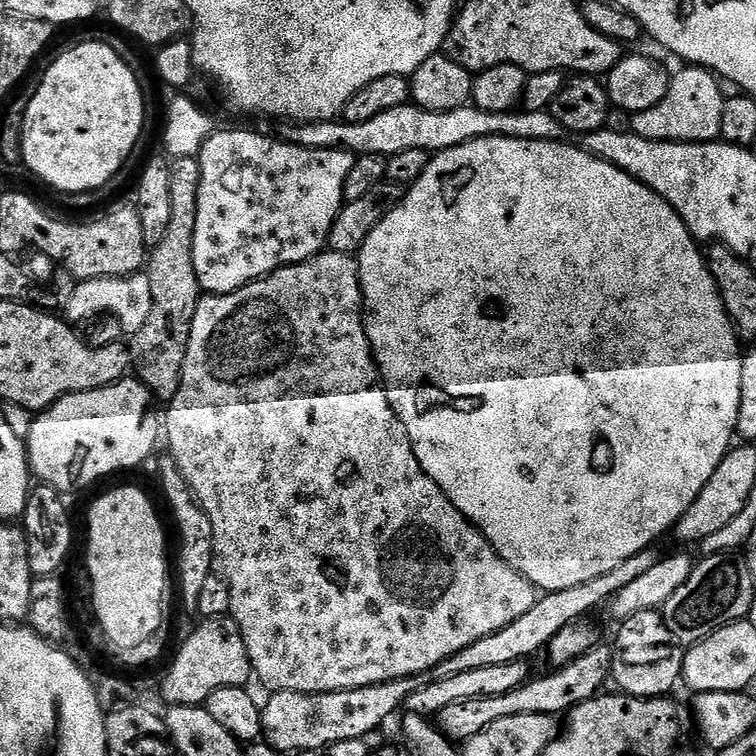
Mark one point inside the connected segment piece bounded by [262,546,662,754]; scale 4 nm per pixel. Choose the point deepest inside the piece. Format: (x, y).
(293, 721)

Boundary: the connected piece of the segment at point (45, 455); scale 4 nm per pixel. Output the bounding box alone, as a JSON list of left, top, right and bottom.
[26,378,162,494]

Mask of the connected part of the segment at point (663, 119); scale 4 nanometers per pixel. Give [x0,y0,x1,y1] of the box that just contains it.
[631,66,726,144]

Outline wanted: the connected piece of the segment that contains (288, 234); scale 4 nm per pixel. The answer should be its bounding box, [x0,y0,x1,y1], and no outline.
[194,128,356,296]

